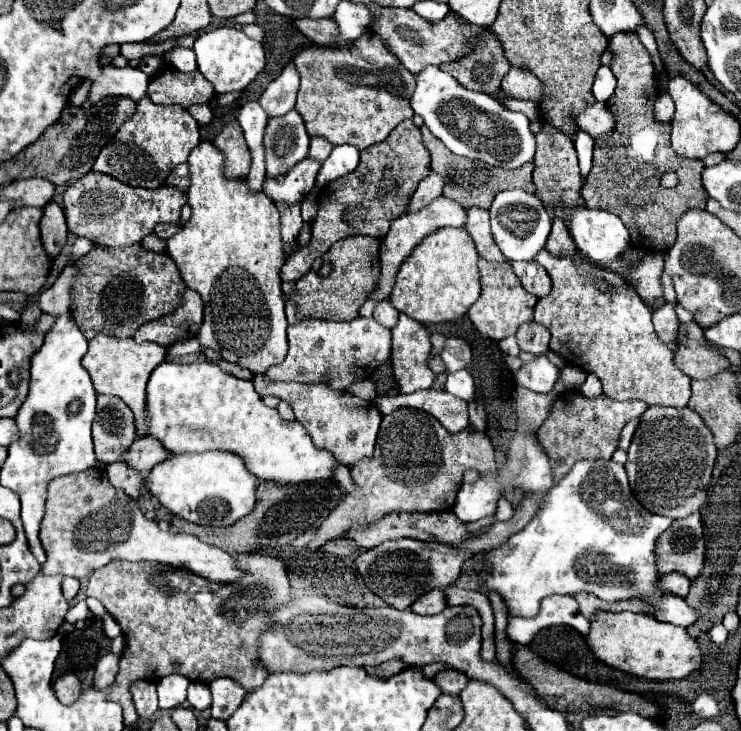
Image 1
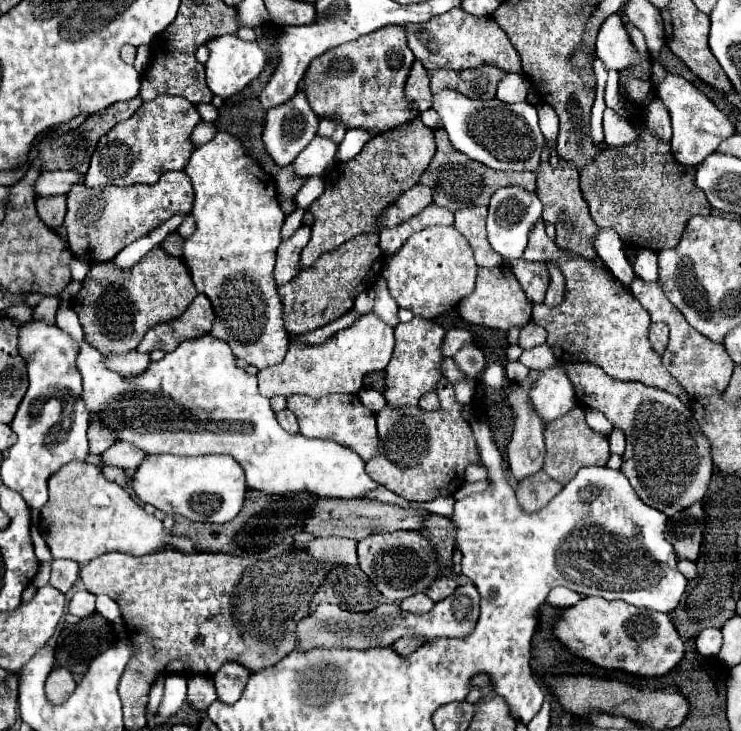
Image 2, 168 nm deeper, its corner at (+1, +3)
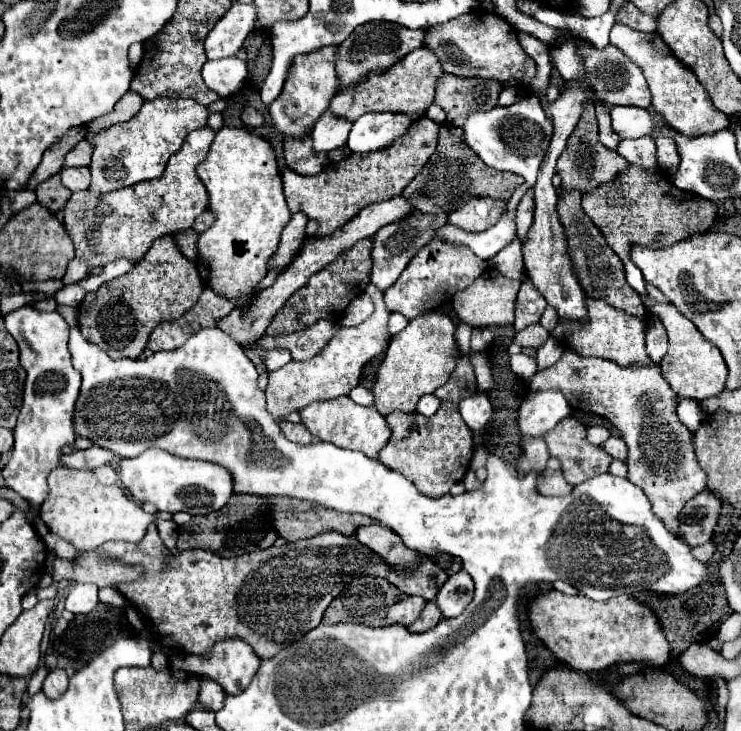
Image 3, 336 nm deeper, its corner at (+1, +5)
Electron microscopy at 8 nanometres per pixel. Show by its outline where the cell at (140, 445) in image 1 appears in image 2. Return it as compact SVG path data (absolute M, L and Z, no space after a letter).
M116 442L112 448L108 448L108 452L102 454L104 464L118 466L130 474L140 466L144 458L146 458L146 452L142 452L140 448L136 448L130 442Z

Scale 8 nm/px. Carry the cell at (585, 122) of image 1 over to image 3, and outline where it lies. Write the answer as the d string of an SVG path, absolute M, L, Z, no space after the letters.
M636 138L636 140L622 140L618 146L618 152L630 162L638 164L640 168L648 172L660 172L658 160L656 160L656 144L650 138Z

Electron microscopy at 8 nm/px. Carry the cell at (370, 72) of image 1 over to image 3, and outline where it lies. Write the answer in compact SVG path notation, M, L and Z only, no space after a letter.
M366 22L358 26L348 40L342 42L342 48L338 52L338 78L340 78L340 88L346 90L360 82L368 72L372 70L386 70L390 68L396 60L402 60L410 50L416 50L424 44L426 40L426 30L410 30L394 22Z

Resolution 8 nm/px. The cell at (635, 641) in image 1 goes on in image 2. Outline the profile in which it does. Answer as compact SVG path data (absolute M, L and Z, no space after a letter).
M582 598L582 604L562 612L562 618L554 624L554 634L558 636L558 640L572 654L582 656L582 658L594 662L596 666L612 668L612 670L618 668L618 670L626 670L630 674L648 676L648 678L666 676L684 658L684 640L676 632L676 628L674 628L674 624L672 624L668 614L646 612L646 610L636 608L632 604L624 604L622 600L608 602L604 598Z

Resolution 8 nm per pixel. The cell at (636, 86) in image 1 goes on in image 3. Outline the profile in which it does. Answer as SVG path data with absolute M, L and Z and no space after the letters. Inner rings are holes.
M630 166L624 178L618 178L616 182L608 182L608 186L602 186L600 190L594 190L592 194L584 194L582 210L600 228L608 246L622 260L628 260L632 246L666 248L692 234L702 234L710 230L714 224L718 206L696 194L676 190L674 184L670 184L668 174L664 172L662 176L658 176L658 174L648 174L646 170L640 170L640 166ZM658 234L664 234L662 242L654 240Z

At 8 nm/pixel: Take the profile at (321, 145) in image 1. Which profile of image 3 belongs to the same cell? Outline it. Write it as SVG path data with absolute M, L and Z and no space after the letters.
M422 46L422 48L406 54L402 60L398 60L388 70L370 72L356 86L338 92L332 98L330 108L332 108L332 114L348 118L350 122L354 122L356 118L360 118L366 112L406 112L406 114L418 112L418 114L424 114L426 108L434 100L434 88L442 74L444 74L444 70L442 70L438 56L430 48Z

